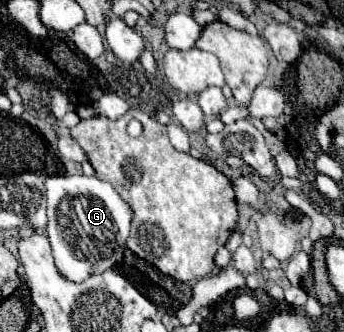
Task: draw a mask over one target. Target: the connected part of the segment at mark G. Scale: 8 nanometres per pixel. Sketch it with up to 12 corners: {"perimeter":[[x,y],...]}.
{"perimeter":[[83,173],[47,177],[47,235],[79,283],[123,259],[131,207]]}

